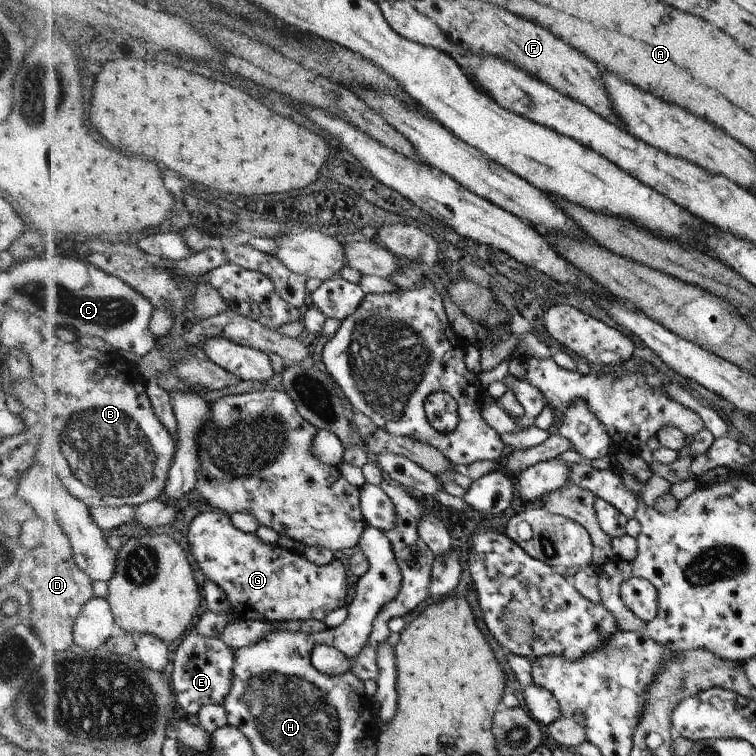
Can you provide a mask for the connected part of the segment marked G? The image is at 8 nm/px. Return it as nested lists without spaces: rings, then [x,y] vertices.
[[[206,512],[196,516],[189,526],[187,536],[191,552],[203,574],[214,580],[228,596],[228,601],[237,615],[246,621],[325,621],[330,613],[344,605],[348,594],[346,570],[334,559],[328,565],[315,566],[304,554],[298,554],[279,545],[265,544],[256,533],[246,534],[232,524],[230,514],[224,512]]]

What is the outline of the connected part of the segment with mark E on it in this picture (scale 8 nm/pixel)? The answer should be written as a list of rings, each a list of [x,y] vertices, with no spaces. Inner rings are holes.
[[[198,631],[187,634],[176,654],[173,672],[173,688],[176,700],[184,715],[200,715],[207,705],[226,704],[234,690],[237,650],[222,638],[206,637]]]

